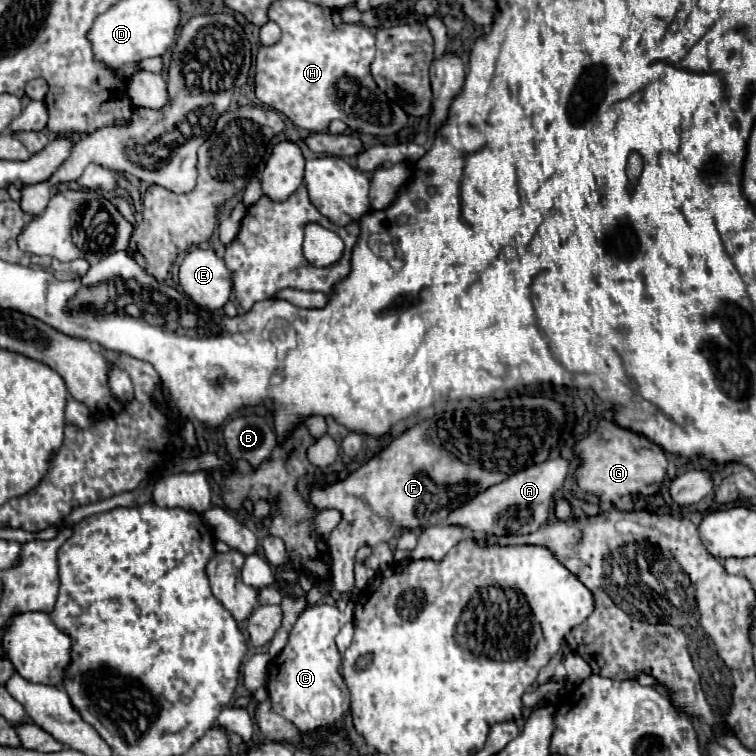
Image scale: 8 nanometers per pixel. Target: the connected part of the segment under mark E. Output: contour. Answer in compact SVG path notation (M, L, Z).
M194 249L180 265L180 285L196 305L206 309L222 309L232 295L232 271L228 271L224 259L214 249Z

